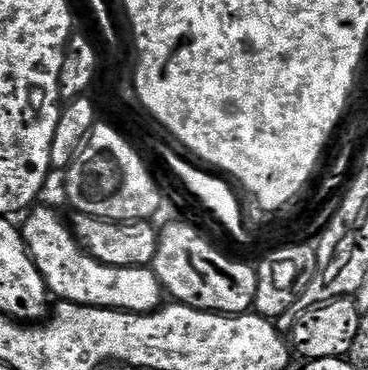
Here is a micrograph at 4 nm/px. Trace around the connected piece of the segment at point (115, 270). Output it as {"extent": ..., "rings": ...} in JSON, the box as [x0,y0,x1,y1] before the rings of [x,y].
{"extent":[21,208,161,311],"rings":[[[32,208],[22,218],[24,221],[23,225],[21,224],[21,232],[37,271],[41,271],[48,290],[54,296],[56,293],[59,301],[128,311],[147,311],[156,304],[154,303],[155,292],[160,292],[161,286],[150,268],[109,267],[93,259],[91,254],[82,249],[79,242],[75,240],[75,234],[72,233],[70,224],[64,218],[62,221],[53,210],[39,208]]]}

